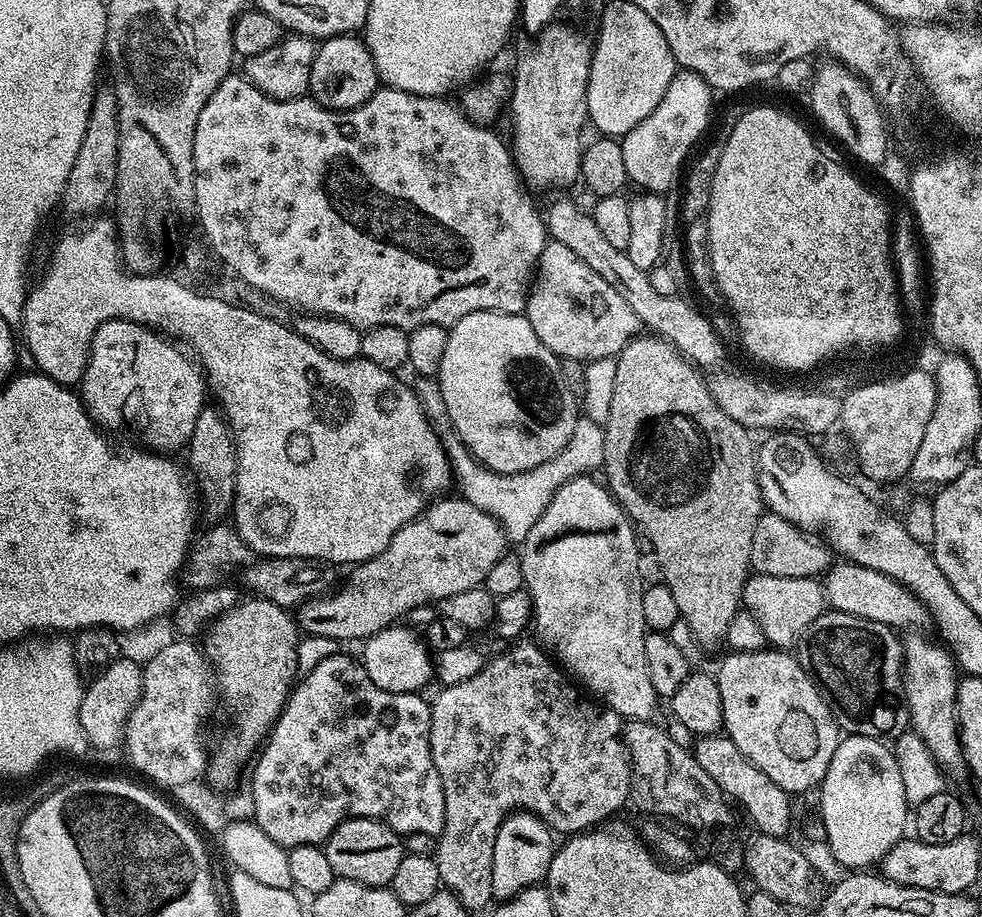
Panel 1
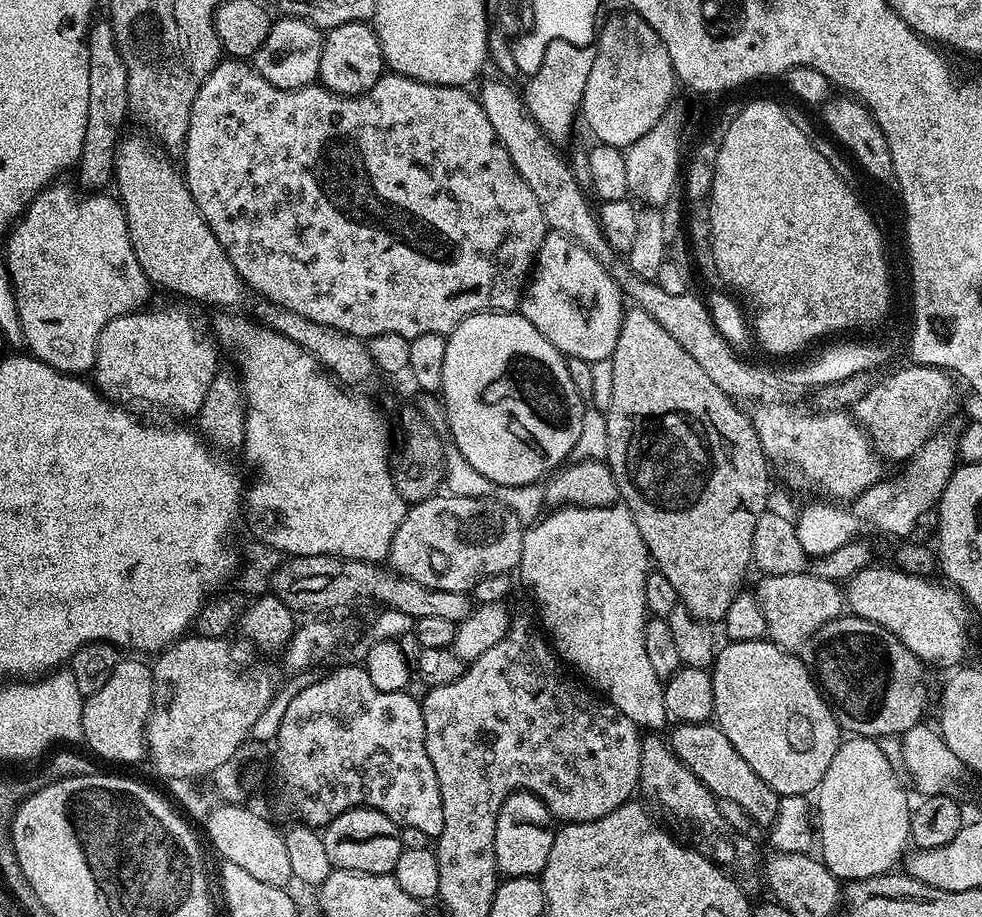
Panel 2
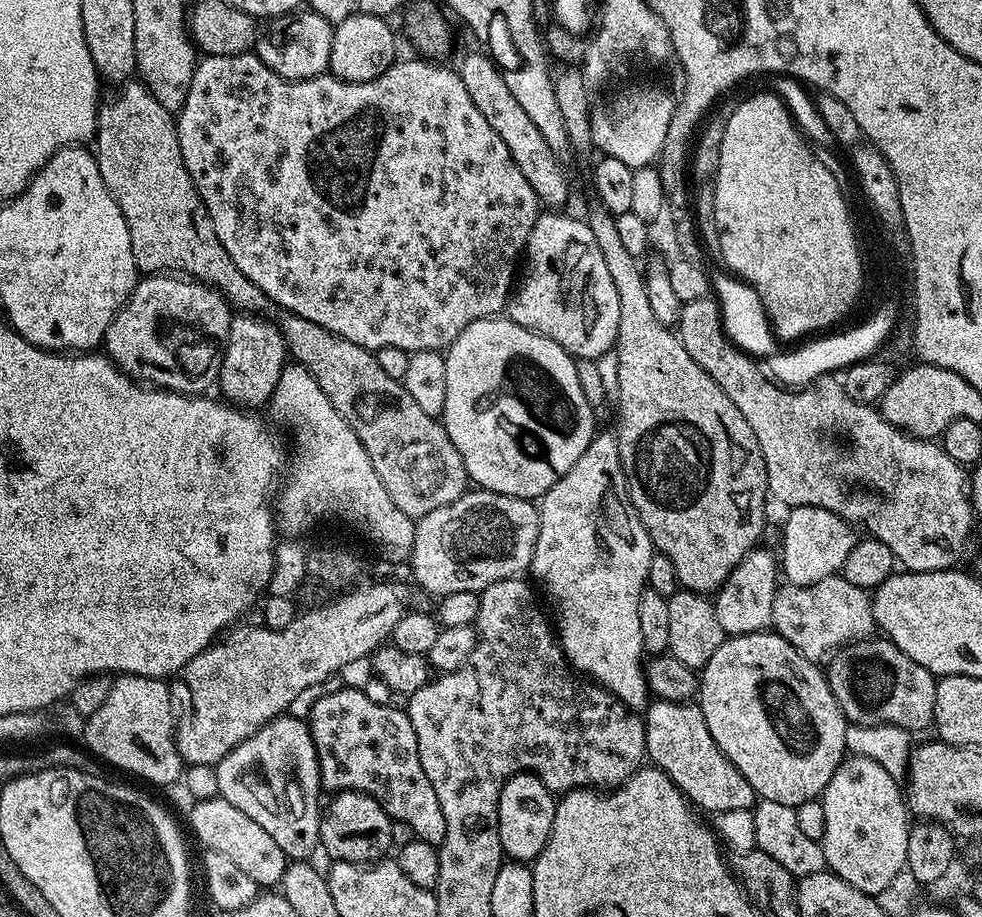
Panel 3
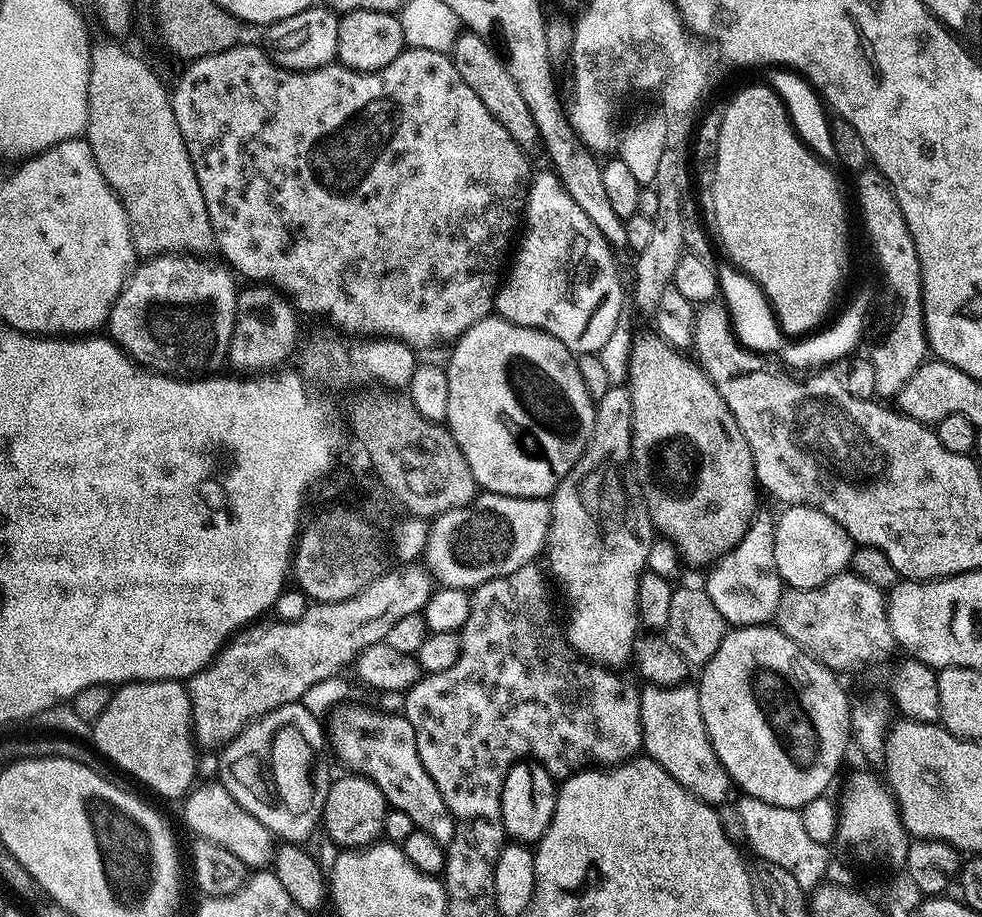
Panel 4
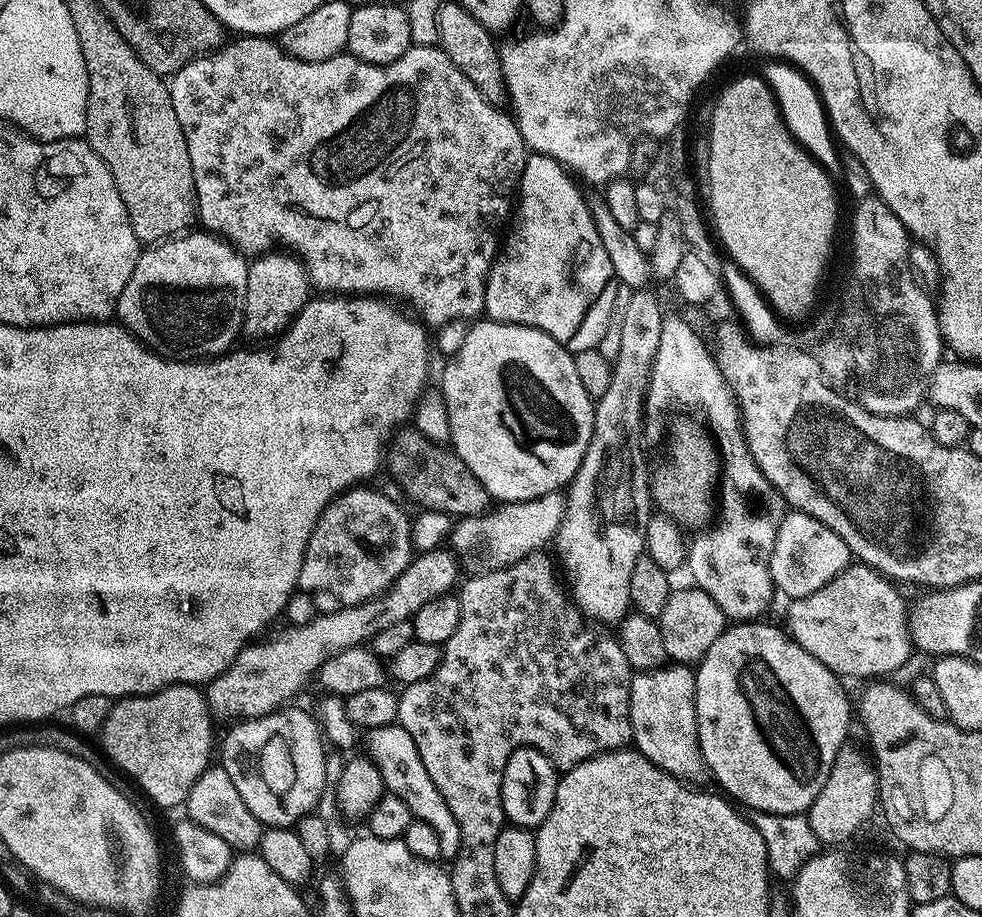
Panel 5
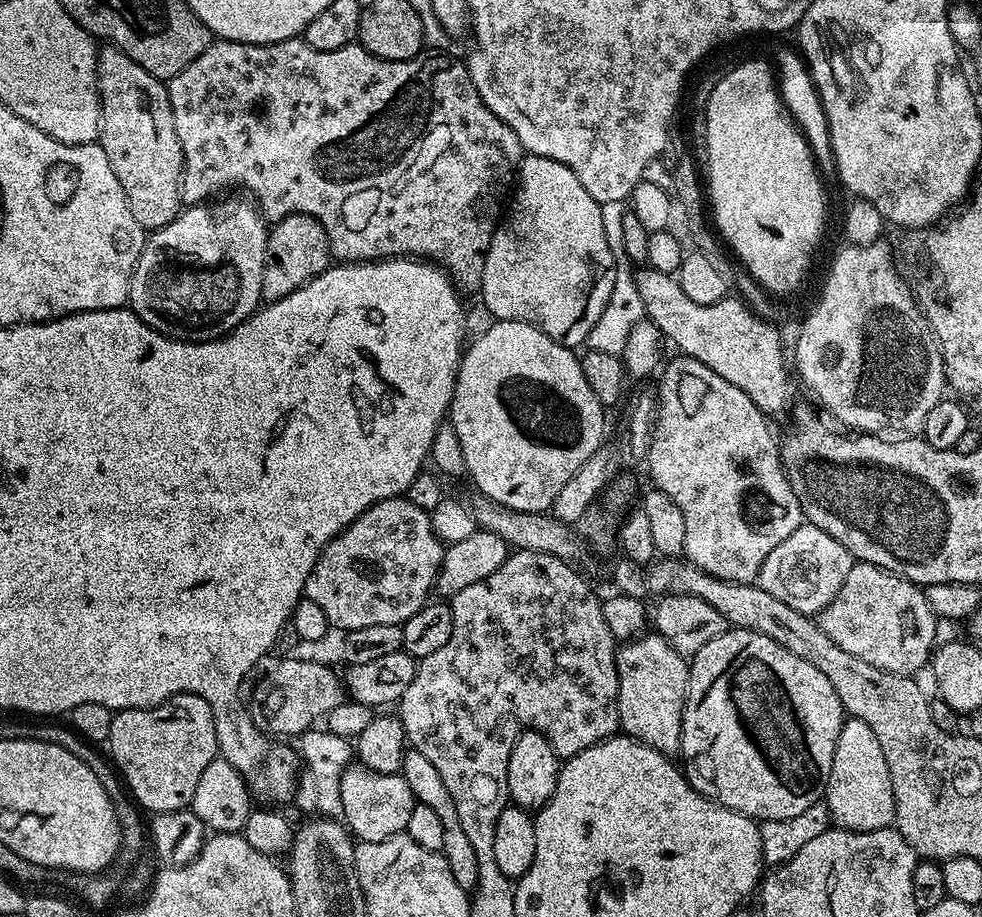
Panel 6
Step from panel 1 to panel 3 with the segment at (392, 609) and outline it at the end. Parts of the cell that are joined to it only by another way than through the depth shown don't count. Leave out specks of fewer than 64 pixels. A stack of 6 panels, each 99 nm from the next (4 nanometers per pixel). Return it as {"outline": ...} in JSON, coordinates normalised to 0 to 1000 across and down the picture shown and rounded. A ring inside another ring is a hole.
{"outline":[[[478,534],[458,552],[446,552],[423,568],[420,628],[444,652],[467,646],[490,647],[503,635],[539,623],[549,573],[550,556],[543,546]]]}

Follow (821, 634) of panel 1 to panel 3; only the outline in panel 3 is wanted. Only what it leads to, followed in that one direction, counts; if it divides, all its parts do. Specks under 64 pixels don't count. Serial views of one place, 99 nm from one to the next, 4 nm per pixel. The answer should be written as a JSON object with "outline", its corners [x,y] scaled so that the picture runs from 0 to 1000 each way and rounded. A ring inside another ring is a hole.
{"outline":[[[892,697],[860,702],[842,721],[843,747],[860,785],[865,791],[884,793],[895,790],[909,790],[926,796],[941,794],[944,790],[946,793],[951,786],[954,738],[935,726],[931,718],[919,713],[919,709],[914,709],[907,698]]]}

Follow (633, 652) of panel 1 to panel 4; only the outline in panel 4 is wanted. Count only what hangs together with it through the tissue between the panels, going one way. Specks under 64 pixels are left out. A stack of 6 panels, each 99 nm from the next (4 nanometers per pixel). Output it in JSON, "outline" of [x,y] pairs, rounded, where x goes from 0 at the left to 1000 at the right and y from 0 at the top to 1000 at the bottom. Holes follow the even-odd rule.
{"outline":[[[624,421],[617,425],[613,435],[606,437],[607,450],[605,451],[605,465],[599,474],[599,484],[595,487],[594,495],[589,499],[589,504],[572,521],[570,529],[560,542],[562,551],[562,571],[558,575],[558,591],[556,594],[556,607],[558,606],[557,623],[561,631],[570,636],[570,641],[574,644],[574,650],[578,653],[578,659],[582,664],[578,667],[576,675],[576,688],[578,699],[592,715],[616,726],[631,726],[627,724],[641,723],[644,714],[644,704],[648,699],[650,690],[653,688],[652,671],[650,670],[650,635],[652,628],[660,618],[660,605],[662,604],[662,591],[666,587],[664,566],[660,564],[660,553],[656,546],[656,541],[652,537],[652,525],[648,521],[648,511],[644,505],[644,430],[638,422]]]}

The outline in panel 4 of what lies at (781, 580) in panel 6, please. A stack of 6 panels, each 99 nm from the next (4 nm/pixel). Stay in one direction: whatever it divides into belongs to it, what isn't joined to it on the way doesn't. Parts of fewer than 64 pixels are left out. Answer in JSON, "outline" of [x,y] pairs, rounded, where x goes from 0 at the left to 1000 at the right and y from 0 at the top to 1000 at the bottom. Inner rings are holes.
{"outline":[[[809,550],[797,557],[785,579],[788,582],[788,613],[794,631],[802,641],[832,641],[867,616],[870,594],[849,565],[823,550]]]}

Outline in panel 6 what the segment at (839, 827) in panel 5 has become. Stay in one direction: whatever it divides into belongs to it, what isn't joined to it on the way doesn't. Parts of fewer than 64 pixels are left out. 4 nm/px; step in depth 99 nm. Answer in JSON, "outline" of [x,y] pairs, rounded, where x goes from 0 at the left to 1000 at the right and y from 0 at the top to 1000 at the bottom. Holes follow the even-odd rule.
{"outline":[[[863,782],[850,810],[849,828],[840,859],[839,876],[850,902],[867,907],[905,903],[911,897],[909,853],[890,796],[877,784]]]}

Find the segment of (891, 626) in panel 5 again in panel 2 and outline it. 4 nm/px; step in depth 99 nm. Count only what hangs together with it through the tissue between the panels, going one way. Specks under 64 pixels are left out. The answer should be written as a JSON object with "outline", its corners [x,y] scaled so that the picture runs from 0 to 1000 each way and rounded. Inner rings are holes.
{"outline":[[[826,623],[809,626],[779,627],[768,642],[774,658],[776,674],[780,674],[781,697],[802,711],[814,712],[823,697],[830,695],[846,676],[860,671],[862,650],[856,638]],[[826,625],[826,626],[825,626]]]}

